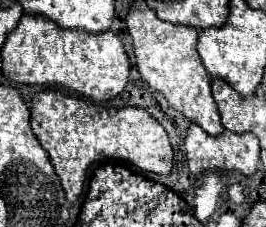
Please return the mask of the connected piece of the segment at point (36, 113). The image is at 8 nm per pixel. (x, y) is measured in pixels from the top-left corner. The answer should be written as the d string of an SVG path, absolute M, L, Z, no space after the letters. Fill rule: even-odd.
M40 92L32 98L30 124L38 142L54 164L68 202L76 202L80 198L92 164L102 164L104 160L124 162L142 174L172 172L174 154L168 134L144 108L130 106L120 110L100 110L90 102L76 100L60 92Z

